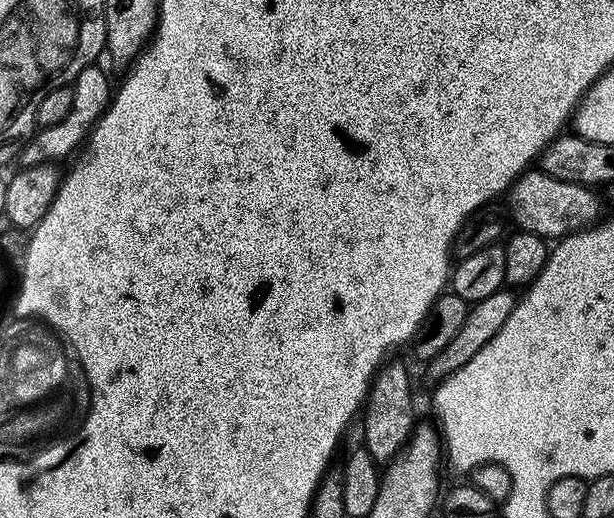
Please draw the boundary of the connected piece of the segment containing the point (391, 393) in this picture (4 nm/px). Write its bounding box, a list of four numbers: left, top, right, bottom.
[361,360,416,464]

